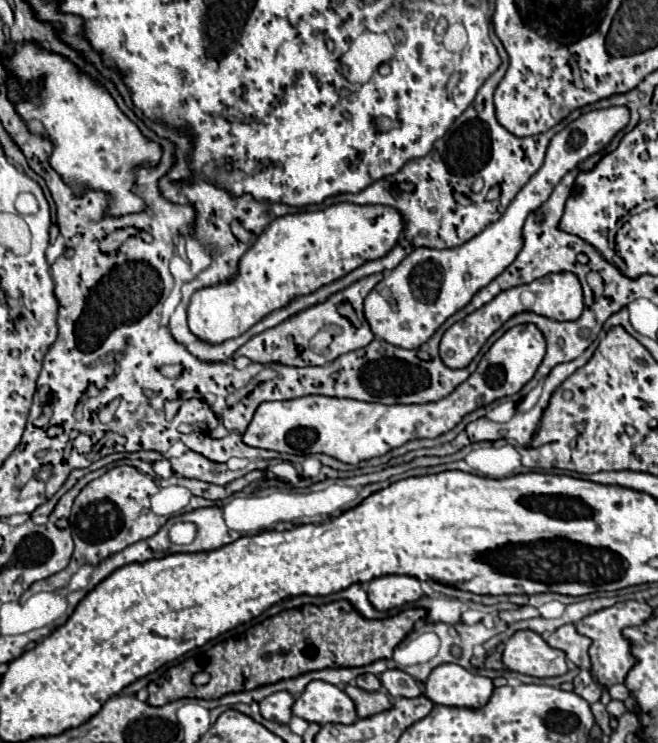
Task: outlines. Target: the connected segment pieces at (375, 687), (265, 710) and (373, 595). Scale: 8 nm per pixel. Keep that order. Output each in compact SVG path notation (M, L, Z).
M359 675L355 679L355 683L357 683L357 687L361 687L365 691L379 691L379 687L381 687L377 675Z
M277 691L269 697L265 697L263 701L259 701L259 709L261 715L265 719L277 721L277 723L289 723L291 719L291 705L293 705L293 695L287 691Z
M385 575L377 577L367 585L369 601L375 609L387 611L391 607L401 607L403 603L417 601L423 591L421 583L409 575Z

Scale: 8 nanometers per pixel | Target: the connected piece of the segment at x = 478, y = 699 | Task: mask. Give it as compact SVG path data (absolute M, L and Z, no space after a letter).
M443 663L435 667L425 679L423 687L423 695L437 705L473 709L483 707L493 693L493 683L489 677L475 675L455 663Z

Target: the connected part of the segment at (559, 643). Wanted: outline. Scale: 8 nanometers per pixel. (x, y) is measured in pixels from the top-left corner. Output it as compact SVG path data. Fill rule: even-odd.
M563 625L559 627L557 631L553 631L549 637L547 637L547 643L555 649L561 649L569 661L573 661L577 667L581 669L589 669L591 667L591 661L589 661L589 645L591 645L591 639L583 637L577 633L575 625Z

